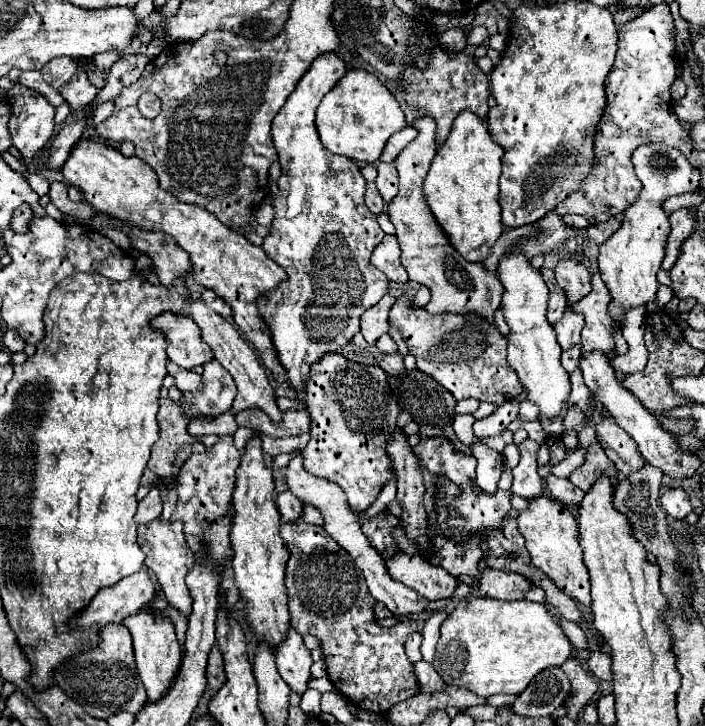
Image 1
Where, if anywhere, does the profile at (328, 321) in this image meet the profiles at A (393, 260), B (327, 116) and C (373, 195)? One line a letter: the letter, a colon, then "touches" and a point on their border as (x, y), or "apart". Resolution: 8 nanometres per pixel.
A: touches (373, 264)
B: touches (317, 130)
C: touches (365, 202)

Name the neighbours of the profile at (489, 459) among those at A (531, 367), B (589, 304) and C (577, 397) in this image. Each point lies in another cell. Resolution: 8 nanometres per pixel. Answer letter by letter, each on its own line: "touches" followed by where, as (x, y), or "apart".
A: apart
B: apart
C: apart

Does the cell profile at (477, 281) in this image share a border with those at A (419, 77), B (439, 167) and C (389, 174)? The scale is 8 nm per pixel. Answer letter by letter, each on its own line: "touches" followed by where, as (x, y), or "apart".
A: touches (435, 128)
B: touches (437, 220)
C: touches (398, 182)

